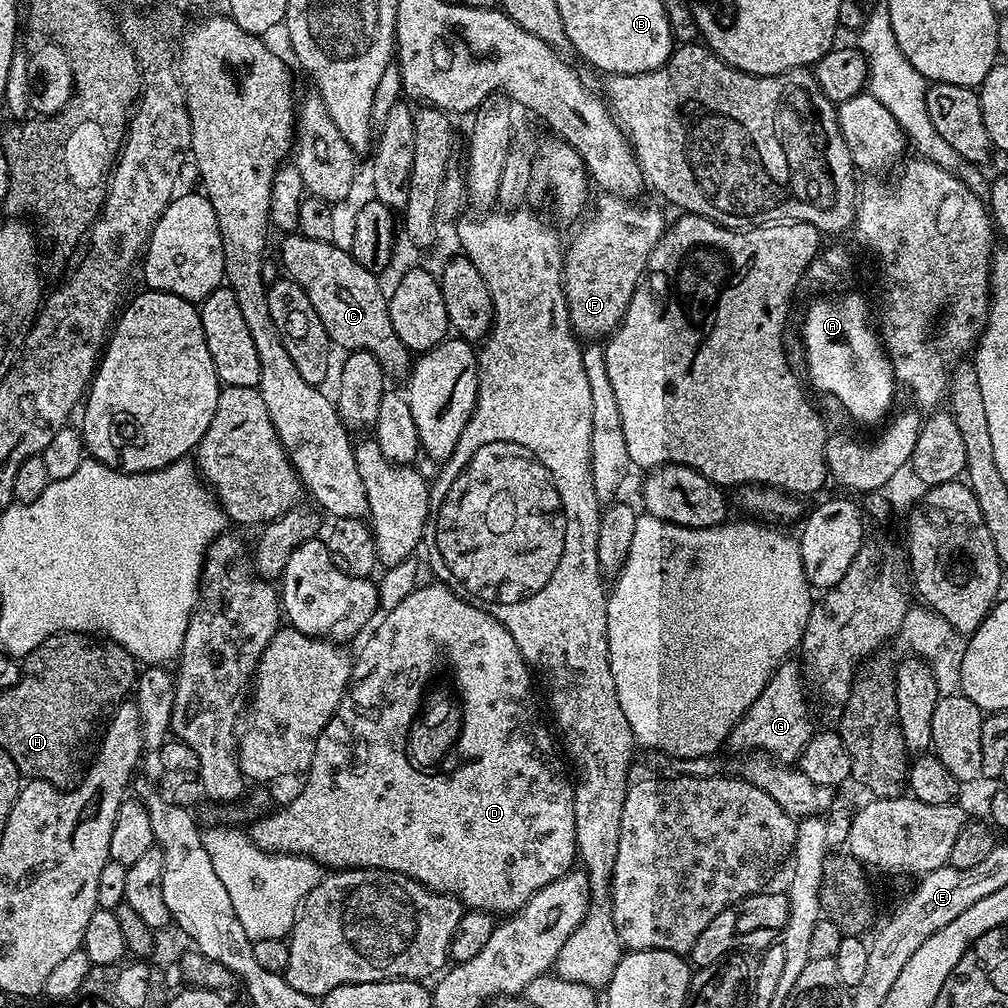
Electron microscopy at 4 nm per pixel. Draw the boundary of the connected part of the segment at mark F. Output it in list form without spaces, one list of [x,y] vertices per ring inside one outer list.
[[[600,194],[597,197],[597,200],[595,197],[591,201],[586,215],[579,221],[580,229],[573,234],[569,244],[567,241],[564,252],[564,293],[568,317],[572,323],[572,331],[577,337],[588,342],[599,341],[616,331],[617,324],[630,306],[630,298],[634,290],[640,285],[640,280],[644,276],[648,255],[654,250],[657,242],[664,237],[666,231],[664,216],[656,208],[643,208],[642,205],[636,204],[640,202],[623,196]]]

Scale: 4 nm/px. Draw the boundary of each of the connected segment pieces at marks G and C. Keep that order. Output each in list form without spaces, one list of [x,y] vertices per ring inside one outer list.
[[[785,662],[772,673],[766,682],[764,689],[758,694],[758,698],[744,712],[744,717],[738,721],[728,733],[727,743],[736,748],[748,748],[744,750],[763,750],[767,755],[781,761],[794,762],[800,757],[800,751],[806,742],[812,737],[814,725],[812,716],[808,713],[808,696],[804,693],[804,684],[800,681],[802,668],[799,663]]]
[[[288,234],[283,237],[284,241],[280,244],[280,260],[284,263],[287,275],[302,290],[306,290],[306,298],[310,298],[310,306],[318,310],[318,318],[322,318],[322,326],[326,326],[326,334],[333,345],[336,344],[343,350],[363,350],[374,354],[378,362],[384,367],[385,373],[389,377],[407,377],[410,371],[410,353],[394,334],[394,326],[390,326],[390,310],[388,309],[388,296],[380,289],[377,273],[366,270],[353,258],[351,251],[339,249],[331,242],[318,242],[314,238],[306,238],[299,234]]]

